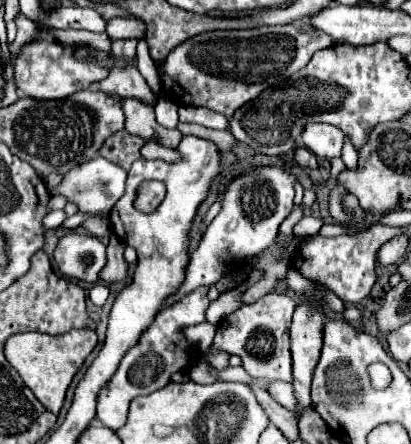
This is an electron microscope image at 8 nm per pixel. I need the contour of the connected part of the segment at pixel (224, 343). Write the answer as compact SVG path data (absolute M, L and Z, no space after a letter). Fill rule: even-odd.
M267 294L253 304L245 304L231 312L217 324L213 350L239 354L243 368L253 378L291 382L291 352L289 352L289 324L295 312L295 300L287 294Z

